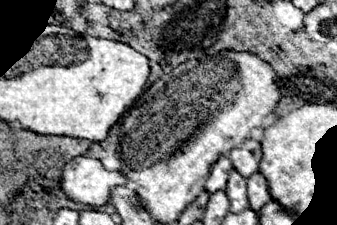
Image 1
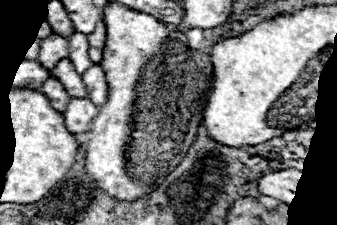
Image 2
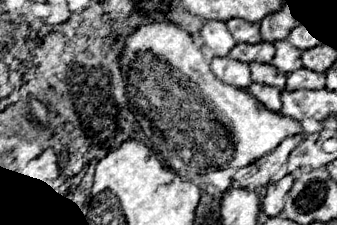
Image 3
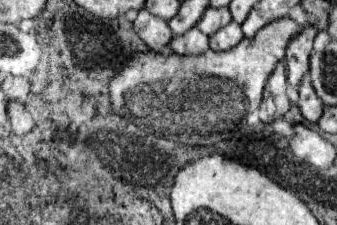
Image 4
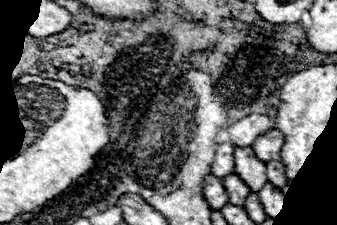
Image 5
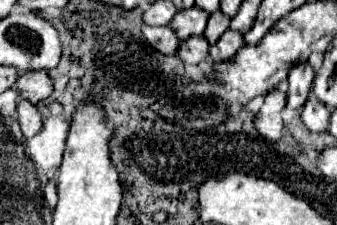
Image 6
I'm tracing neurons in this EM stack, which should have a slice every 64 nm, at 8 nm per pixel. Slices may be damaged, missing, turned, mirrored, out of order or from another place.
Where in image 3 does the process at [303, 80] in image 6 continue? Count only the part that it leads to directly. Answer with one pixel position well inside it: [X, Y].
[311, 155]

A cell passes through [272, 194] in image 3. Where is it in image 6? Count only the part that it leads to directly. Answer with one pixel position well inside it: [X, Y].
[316, 115]

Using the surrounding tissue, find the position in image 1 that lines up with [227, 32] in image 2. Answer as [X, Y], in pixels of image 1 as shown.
[77, 151]

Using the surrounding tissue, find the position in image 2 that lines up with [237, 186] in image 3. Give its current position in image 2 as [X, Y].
[191, 15]

